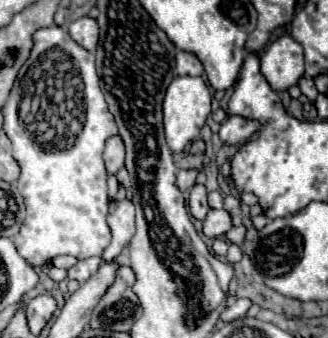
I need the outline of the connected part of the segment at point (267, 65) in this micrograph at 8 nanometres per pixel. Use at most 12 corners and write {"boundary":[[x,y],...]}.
{"boundary":[[282,34],[268,44],[260,70],[274,90],[304,74],[304,50]]}

